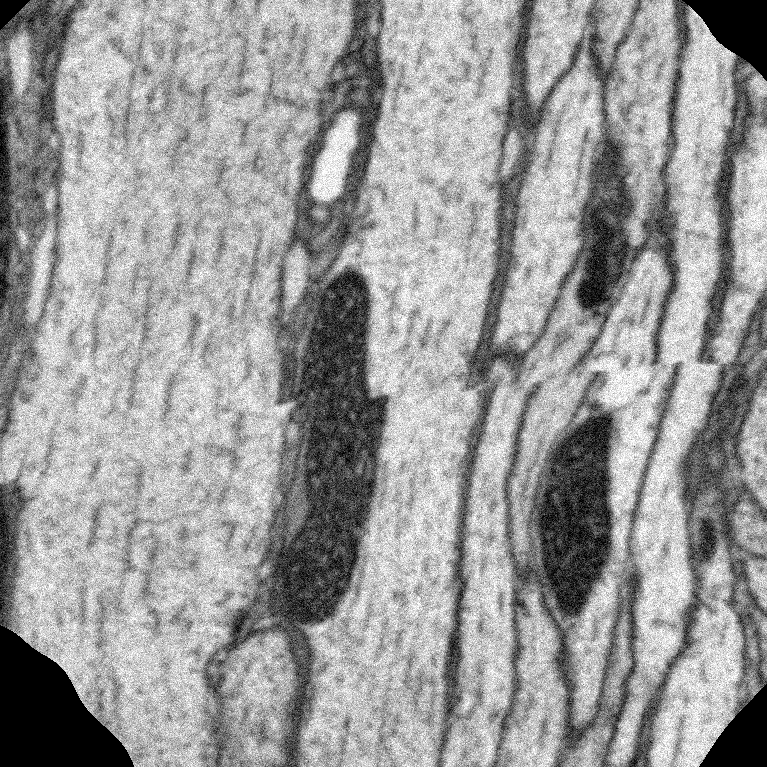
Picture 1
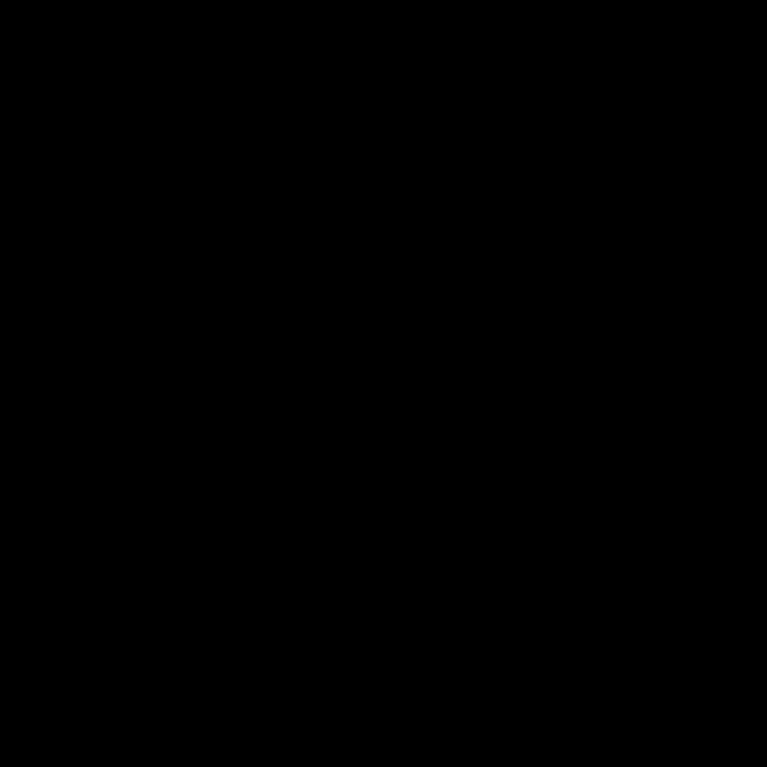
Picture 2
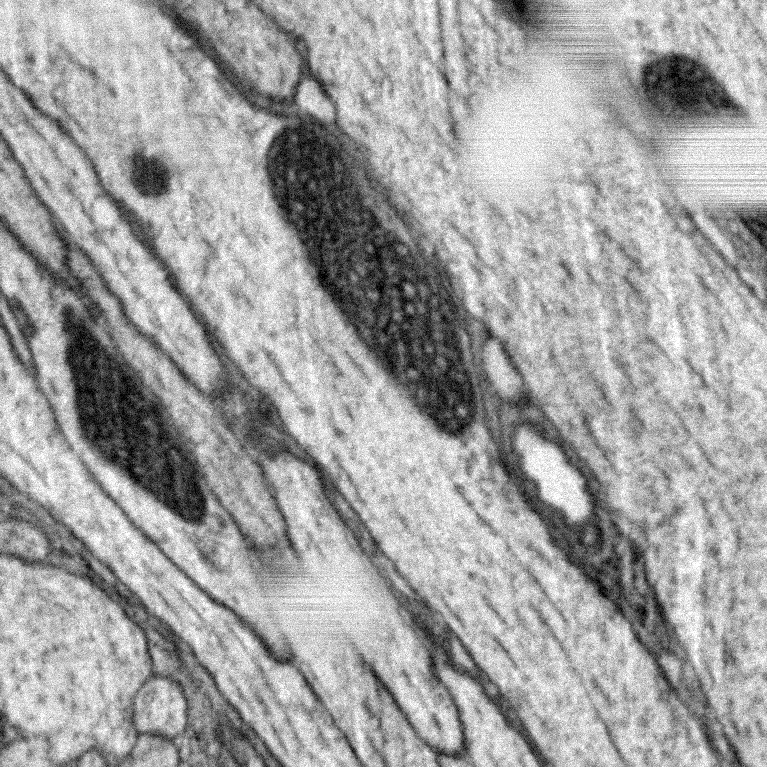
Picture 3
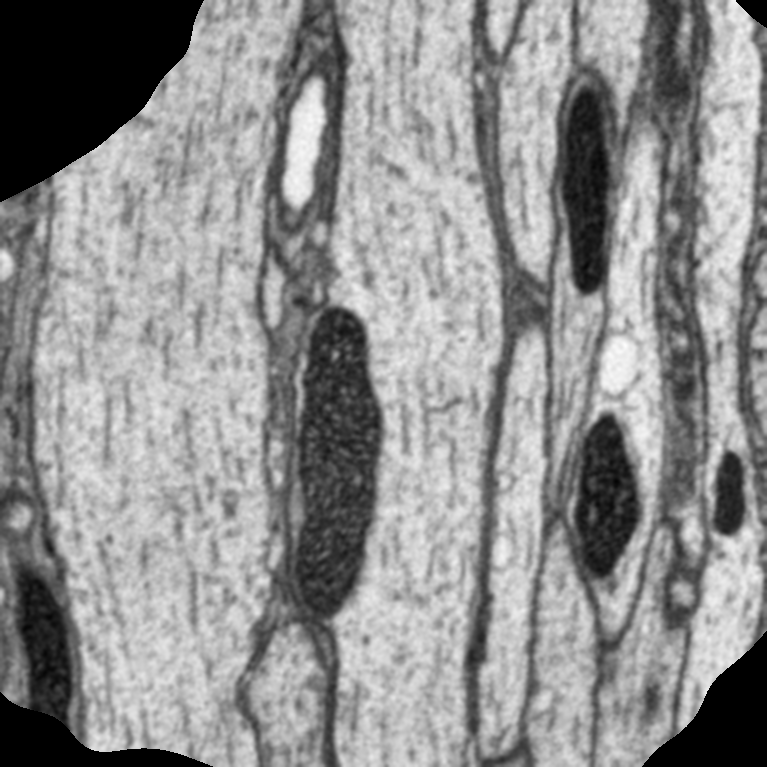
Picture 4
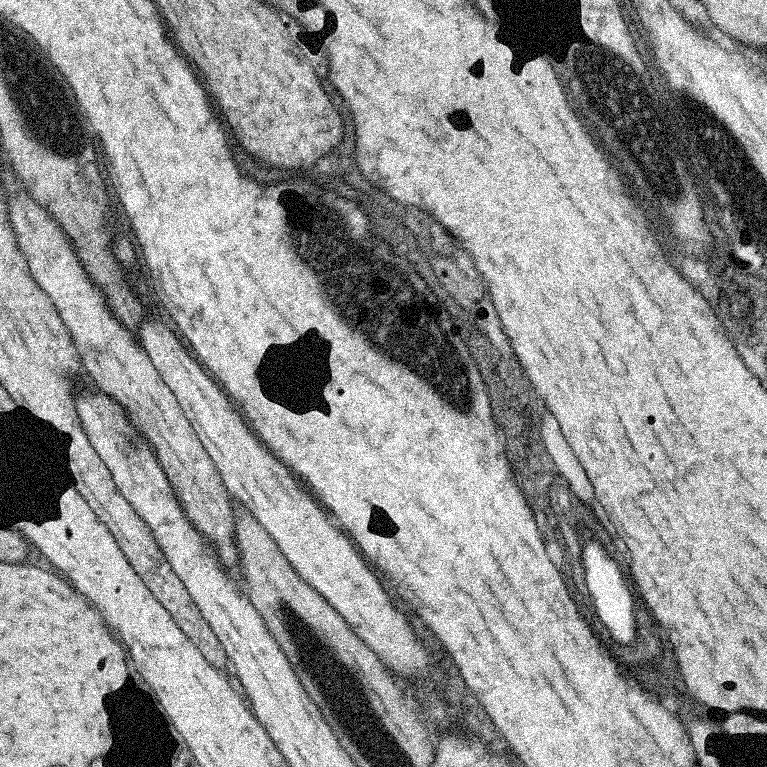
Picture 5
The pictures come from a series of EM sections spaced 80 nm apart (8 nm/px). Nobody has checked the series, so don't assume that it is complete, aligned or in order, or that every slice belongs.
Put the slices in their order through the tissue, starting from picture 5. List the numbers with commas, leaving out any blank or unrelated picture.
5, 4, 1, 3

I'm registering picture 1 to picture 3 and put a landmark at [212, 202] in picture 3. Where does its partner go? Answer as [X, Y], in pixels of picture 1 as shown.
[389, 624]

